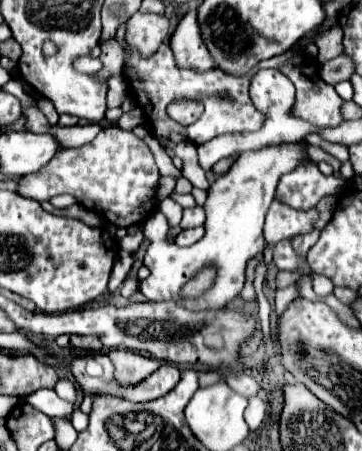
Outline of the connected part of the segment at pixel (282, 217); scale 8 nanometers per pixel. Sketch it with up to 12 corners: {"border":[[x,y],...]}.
{"border":[[273,201],[265,219],[265,241],[305,235],[319,219]]}

